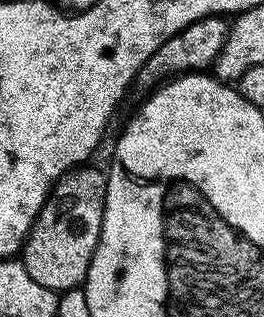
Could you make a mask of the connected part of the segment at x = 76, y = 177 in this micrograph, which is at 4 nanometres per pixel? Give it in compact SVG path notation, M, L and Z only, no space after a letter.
M82 165L61 176L53 186L49 199L25 238L23 248L27 273L31 273L39 285L47 285L47 289L64 293L84 284L91 257L101 240L106 178L104 170L96 171L93 165Z

